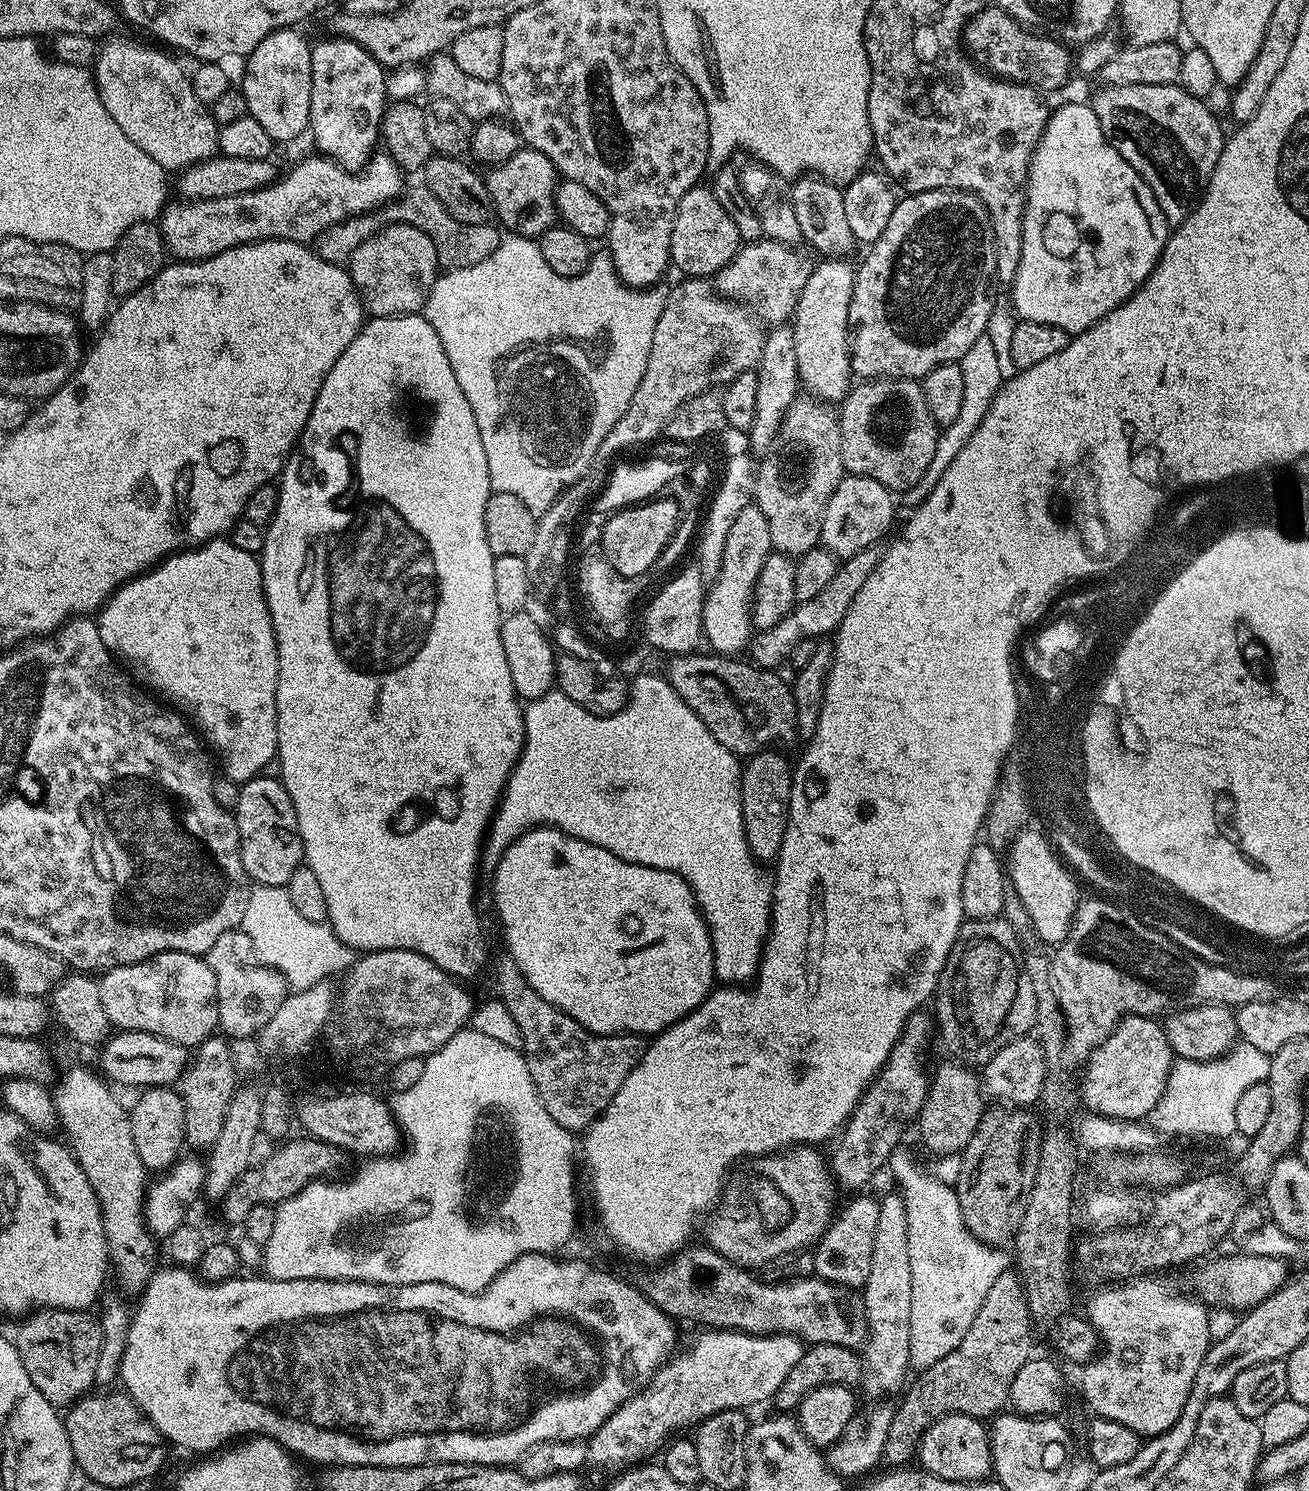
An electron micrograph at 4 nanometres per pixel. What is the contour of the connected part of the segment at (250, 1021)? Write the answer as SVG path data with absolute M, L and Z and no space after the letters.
M242 931L227 932L210 946L206 959L210 970L214 970L216 983L216 1001L218 1002L218 1028L225 1037L252 1036L255 1037L274 1018L278 1006L290 994L290 987L284 981L285 973L275 967L267 968L259 964L249 955L252 943L250 938Z

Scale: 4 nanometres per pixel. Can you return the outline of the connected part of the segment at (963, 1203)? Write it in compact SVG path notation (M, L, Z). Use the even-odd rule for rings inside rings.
M992 1106L989 1112L987 1109L959 1157L960 1173L954 1187L961 1216L970 1234L986 1245L1004 1246L1013 1239L1034 1186L1041 1137L1036 1136L1036 1120L1028 1112L1031 1111L1020 1106Z

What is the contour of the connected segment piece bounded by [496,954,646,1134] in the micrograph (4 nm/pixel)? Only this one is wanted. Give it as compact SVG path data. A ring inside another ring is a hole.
M501 956L496 964L498 999L517 1023L534 1090L542 1106L546 1106L546 1114L550 1114L558 1126L573 1134L583 1133L604 1113L610 1098L618 1094L618 1086L626 1082L630 1070L634 1070L642 1058L645 1041L635 1034L599 1036L597 1032L586 1030L539 996L511 956Z

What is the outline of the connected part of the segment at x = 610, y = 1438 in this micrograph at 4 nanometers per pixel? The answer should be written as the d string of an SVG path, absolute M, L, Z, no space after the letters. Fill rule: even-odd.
M735 1330L697 1332L700 1333L689 1348L681 1347L665 1360L660 1371L640 1391L622 1402L622 1406L598 1426L596 1433L587 1437L591 1467L611 1474L619 1473L651 1457L648 1455L656 1447L659 1449L676 1434L671 1432L679 1428L697 1425L715 1412L724 1412L728 1408L749 1410L763 1400L771 1401L805 1349L797 1337L787 1334L761 1336Z

